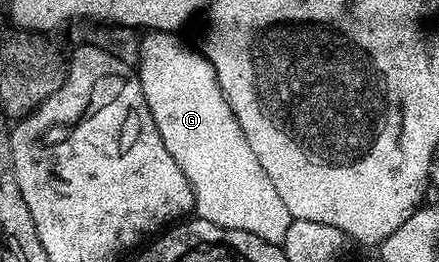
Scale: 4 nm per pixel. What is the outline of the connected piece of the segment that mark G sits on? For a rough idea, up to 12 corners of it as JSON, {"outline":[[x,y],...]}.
{"outline":[[174,32],[139,81],[194,215],[282,245],[293,219],[214,65]]}

